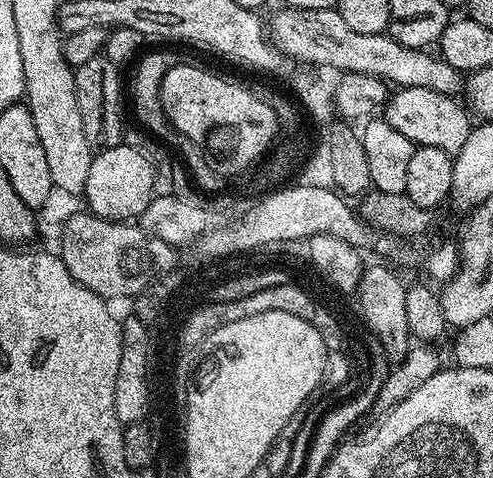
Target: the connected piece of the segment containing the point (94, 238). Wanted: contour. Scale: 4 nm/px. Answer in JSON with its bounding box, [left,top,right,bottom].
[60,210,176,295]

